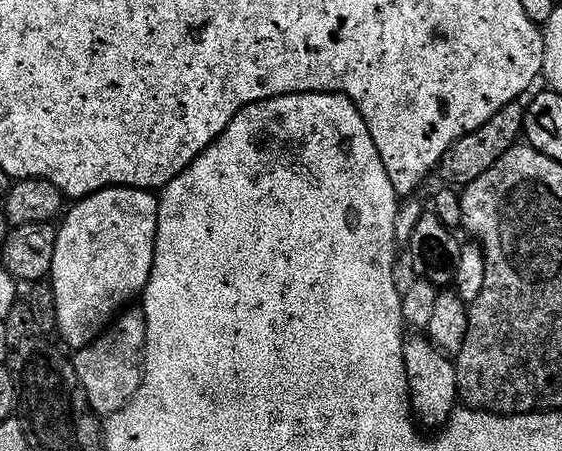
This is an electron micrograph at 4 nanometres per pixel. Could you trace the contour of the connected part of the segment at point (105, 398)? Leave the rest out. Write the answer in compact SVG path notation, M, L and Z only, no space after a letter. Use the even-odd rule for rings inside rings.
M131 307L120 312L110 326L100 333L98 339L74 354L73 364L77 371L77 379L81 379L81 387L89 399L92 411L100 418L106 419L112 413L121 411L137 395L143 382L143 360L147 350L147 324L142 308Z

